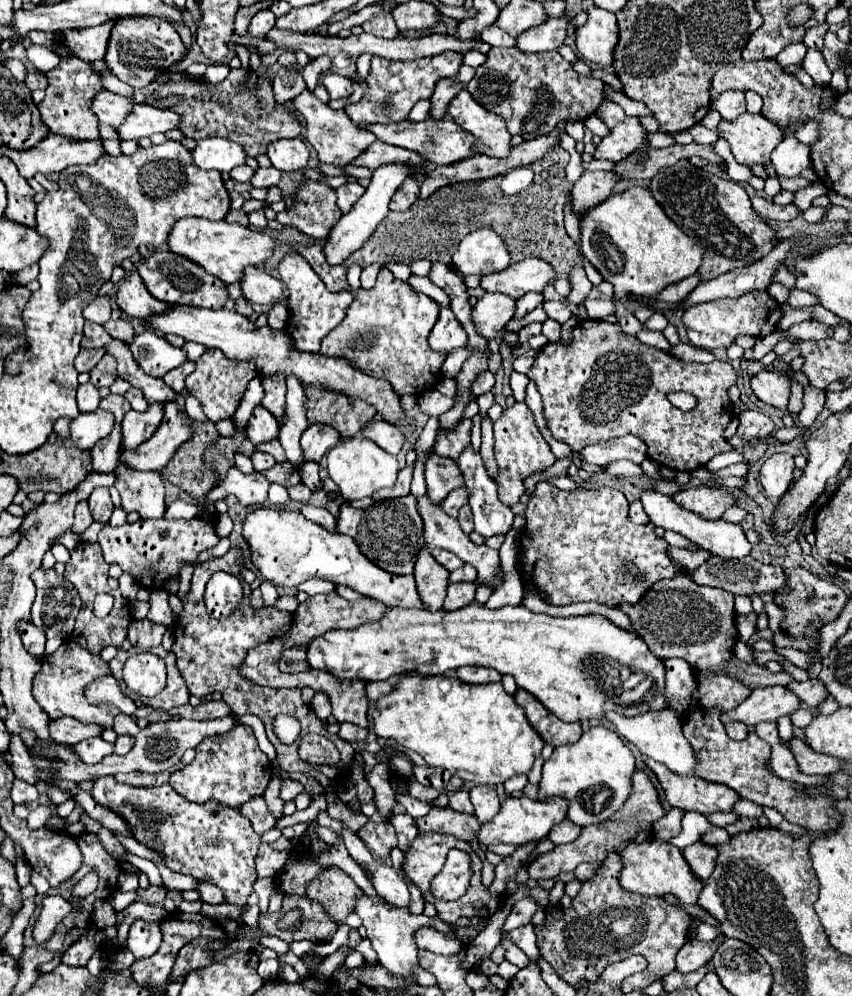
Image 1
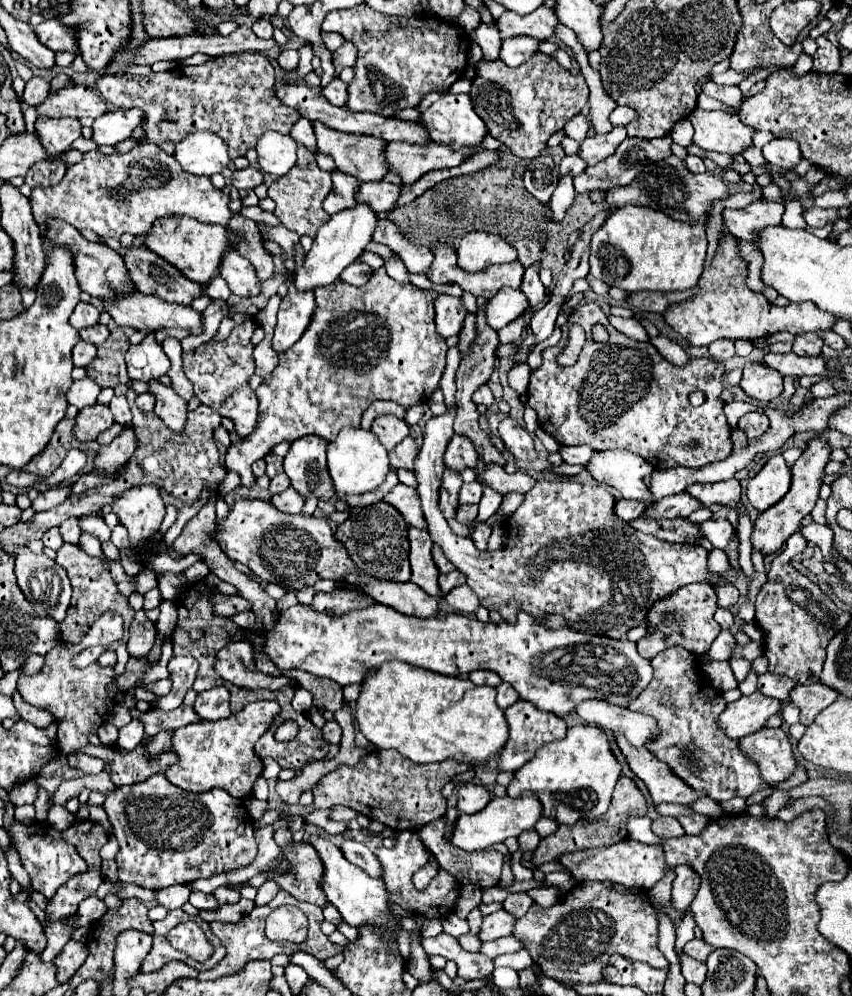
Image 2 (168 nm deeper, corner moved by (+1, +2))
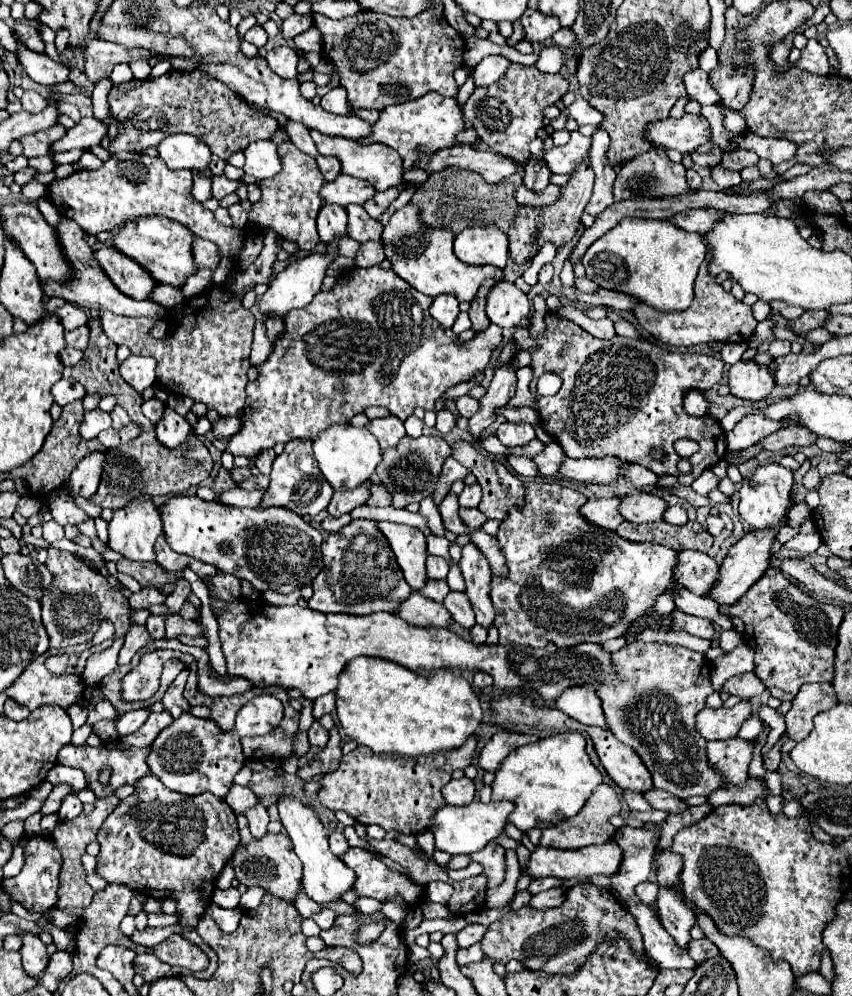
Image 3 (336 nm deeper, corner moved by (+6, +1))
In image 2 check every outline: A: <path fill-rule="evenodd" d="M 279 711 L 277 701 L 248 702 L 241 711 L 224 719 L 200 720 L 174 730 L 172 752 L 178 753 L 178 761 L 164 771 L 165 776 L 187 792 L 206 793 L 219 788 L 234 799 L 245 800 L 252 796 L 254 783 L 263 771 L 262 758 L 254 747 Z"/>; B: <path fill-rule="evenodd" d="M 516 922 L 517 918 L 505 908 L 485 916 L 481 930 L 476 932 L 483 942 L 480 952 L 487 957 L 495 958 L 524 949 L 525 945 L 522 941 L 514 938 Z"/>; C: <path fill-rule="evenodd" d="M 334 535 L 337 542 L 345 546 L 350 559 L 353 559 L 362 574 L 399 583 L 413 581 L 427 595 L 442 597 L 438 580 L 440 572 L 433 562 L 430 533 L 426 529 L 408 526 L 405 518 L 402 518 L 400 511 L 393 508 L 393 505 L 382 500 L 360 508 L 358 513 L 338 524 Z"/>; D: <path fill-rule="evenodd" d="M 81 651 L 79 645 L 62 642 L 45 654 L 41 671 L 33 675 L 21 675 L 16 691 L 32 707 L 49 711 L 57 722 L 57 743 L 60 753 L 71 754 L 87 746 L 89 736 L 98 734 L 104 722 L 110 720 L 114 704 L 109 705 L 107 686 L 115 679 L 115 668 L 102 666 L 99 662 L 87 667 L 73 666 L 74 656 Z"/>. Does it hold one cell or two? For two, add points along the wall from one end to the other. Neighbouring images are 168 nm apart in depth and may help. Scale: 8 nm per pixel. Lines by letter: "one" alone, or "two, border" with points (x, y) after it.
A: one
B: two, border (513, 934), (506, 934), (483, 942)
C: two, border (408, 526), (408, 553), (410, 580)
D: one

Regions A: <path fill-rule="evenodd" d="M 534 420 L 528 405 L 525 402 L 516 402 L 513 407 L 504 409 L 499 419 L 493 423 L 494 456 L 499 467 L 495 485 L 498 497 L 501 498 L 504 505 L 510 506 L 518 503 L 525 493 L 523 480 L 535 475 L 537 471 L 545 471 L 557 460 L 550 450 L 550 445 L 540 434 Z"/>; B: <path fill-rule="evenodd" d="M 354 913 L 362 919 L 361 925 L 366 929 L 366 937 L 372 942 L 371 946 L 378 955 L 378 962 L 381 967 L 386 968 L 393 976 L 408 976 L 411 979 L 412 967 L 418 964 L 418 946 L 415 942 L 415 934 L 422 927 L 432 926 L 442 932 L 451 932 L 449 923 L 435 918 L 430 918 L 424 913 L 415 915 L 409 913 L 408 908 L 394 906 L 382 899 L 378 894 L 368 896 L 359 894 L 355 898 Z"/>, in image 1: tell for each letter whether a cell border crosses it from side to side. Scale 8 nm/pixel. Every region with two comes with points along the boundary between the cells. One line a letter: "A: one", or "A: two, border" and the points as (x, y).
A: one
B: one

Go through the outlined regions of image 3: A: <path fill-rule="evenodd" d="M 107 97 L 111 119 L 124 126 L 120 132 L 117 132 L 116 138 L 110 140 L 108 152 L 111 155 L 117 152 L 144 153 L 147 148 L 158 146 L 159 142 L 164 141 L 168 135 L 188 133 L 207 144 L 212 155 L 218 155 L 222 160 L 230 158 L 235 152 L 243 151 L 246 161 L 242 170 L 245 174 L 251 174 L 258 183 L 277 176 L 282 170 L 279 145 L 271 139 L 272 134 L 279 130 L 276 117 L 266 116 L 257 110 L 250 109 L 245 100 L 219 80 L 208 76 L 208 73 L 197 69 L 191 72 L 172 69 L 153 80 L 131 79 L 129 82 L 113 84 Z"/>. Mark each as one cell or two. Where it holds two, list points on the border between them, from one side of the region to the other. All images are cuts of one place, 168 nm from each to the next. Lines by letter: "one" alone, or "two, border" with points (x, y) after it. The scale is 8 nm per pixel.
A: two, border (270, 139), (256, 139), (243, 151)

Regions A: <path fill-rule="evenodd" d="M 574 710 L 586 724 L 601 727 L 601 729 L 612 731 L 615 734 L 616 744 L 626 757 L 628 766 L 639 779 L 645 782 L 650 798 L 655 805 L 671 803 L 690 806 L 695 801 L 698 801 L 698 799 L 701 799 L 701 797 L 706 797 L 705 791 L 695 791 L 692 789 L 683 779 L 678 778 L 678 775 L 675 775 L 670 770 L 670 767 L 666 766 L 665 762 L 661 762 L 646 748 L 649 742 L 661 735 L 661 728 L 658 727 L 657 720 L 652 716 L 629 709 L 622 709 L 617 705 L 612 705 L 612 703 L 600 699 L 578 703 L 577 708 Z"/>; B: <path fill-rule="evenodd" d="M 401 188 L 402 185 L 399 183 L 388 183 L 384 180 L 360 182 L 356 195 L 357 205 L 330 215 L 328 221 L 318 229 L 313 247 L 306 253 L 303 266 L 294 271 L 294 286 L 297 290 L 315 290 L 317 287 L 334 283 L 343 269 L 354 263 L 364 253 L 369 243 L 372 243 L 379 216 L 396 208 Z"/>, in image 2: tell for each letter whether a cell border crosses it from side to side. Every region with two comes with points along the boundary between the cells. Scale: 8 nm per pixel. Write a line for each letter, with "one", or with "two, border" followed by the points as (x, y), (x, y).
A: two, border (615, 734), (620, 733), (637, 747), (645, 747)
B: two, border (357, 202), (368, 204), (379, 215)

